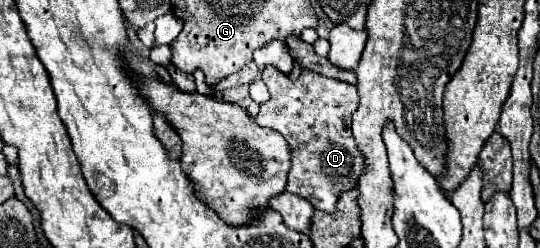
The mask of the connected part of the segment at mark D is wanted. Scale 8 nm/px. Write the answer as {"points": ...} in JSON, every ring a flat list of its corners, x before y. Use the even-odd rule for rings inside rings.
{"points":[[270,65,262,71,262,81,270,91,270,99,260,105,254,121,278,131,292,151,286,191,314,203,314,209,332,213,338,197,346,189,352,189,364,171,362,153,350,131,352,113,358,109,356,85,322,77,310,69,302,69,300,77,290,81,288,75]]}

